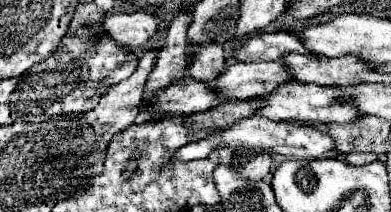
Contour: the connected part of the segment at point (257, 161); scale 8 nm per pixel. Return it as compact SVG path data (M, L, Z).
M258 152L250 158L250 162L246 162L244 166L238 168L238 172L242 174L242 178L250 178L250 180L262 180L268 172L270 172L270 164L272 158L268 152Z

